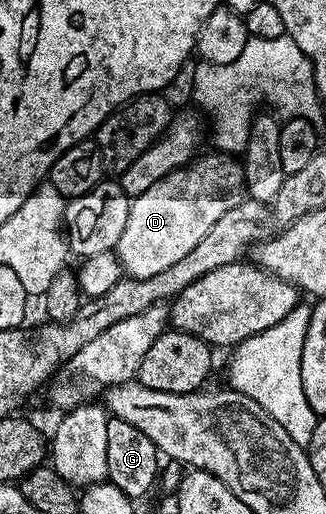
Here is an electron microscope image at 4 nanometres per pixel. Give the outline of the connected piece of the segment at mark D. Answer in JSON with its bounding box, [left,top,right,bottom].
[115,153,246,278]

